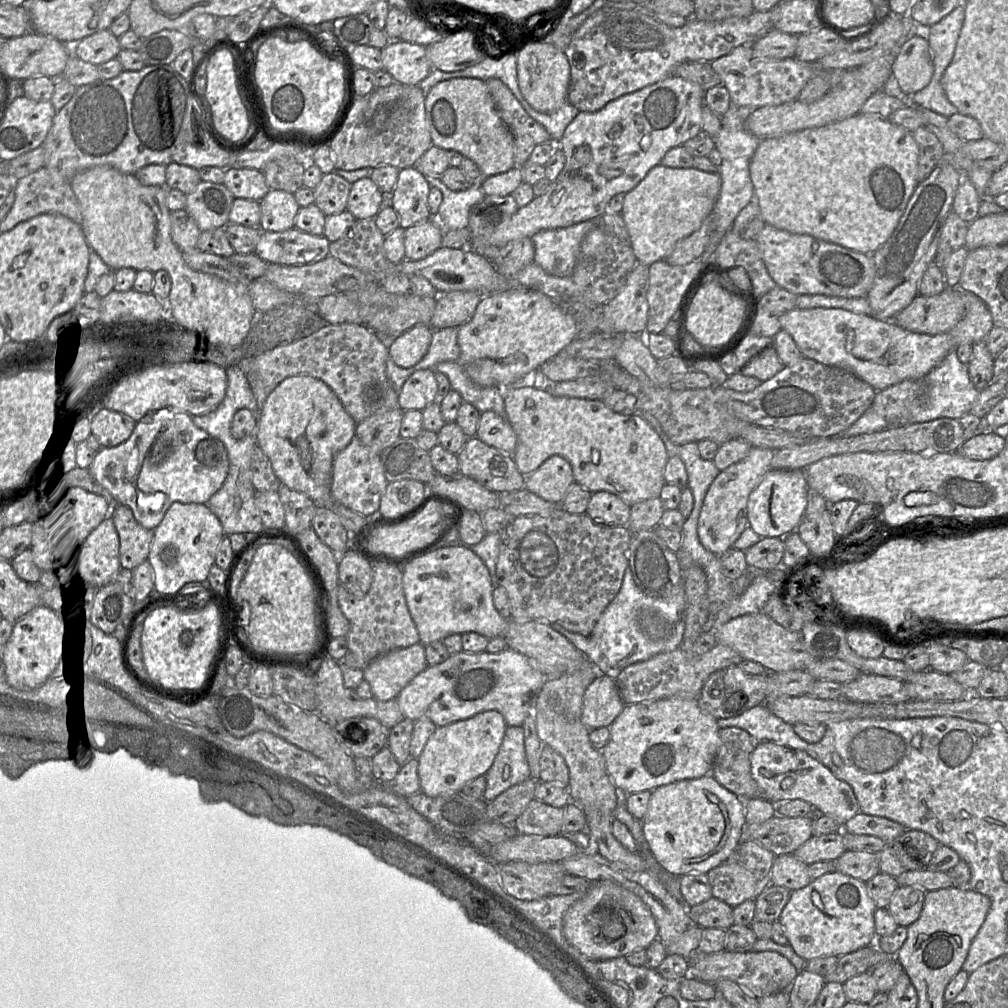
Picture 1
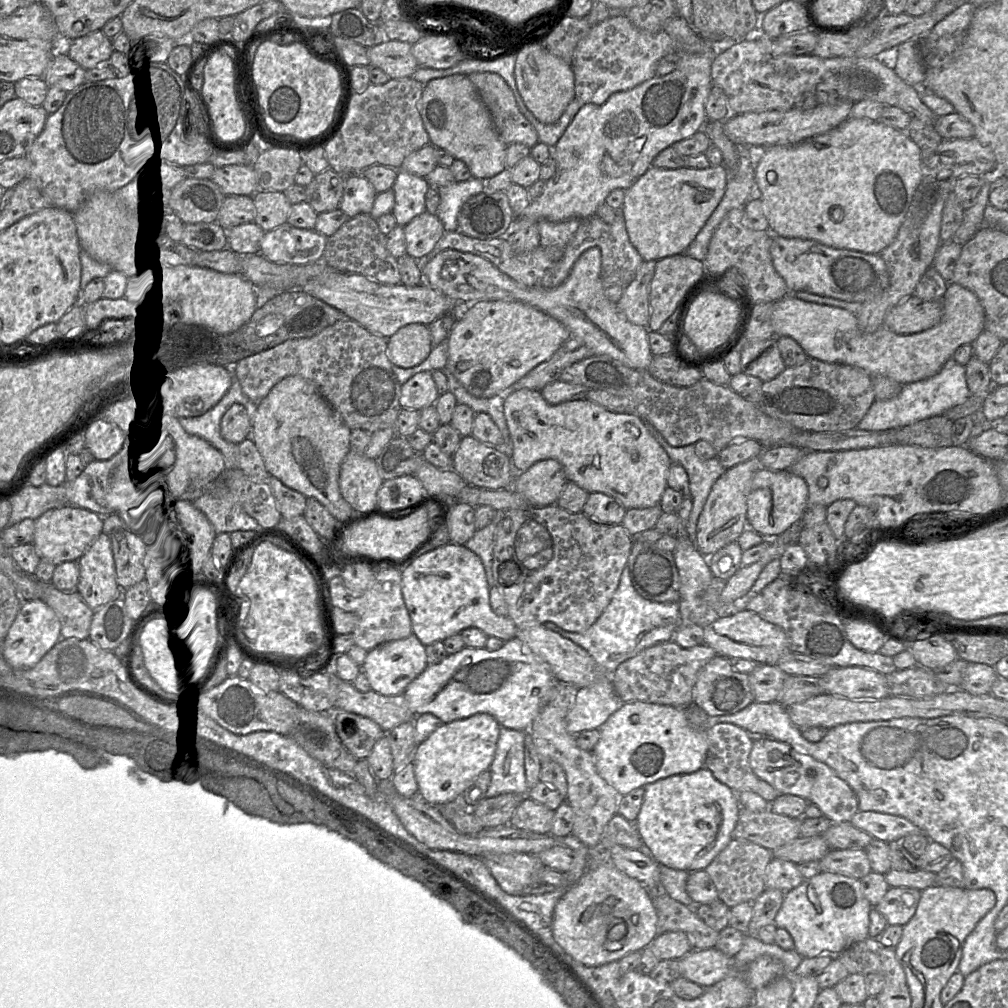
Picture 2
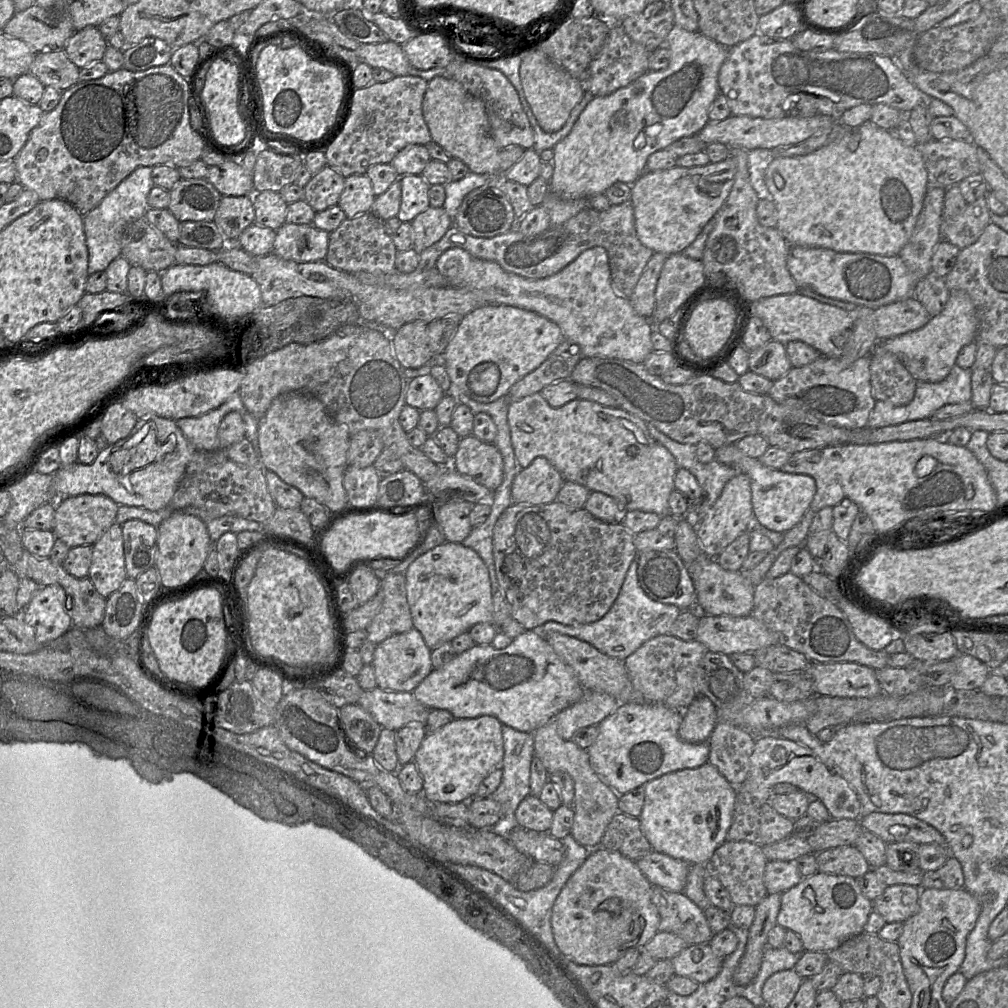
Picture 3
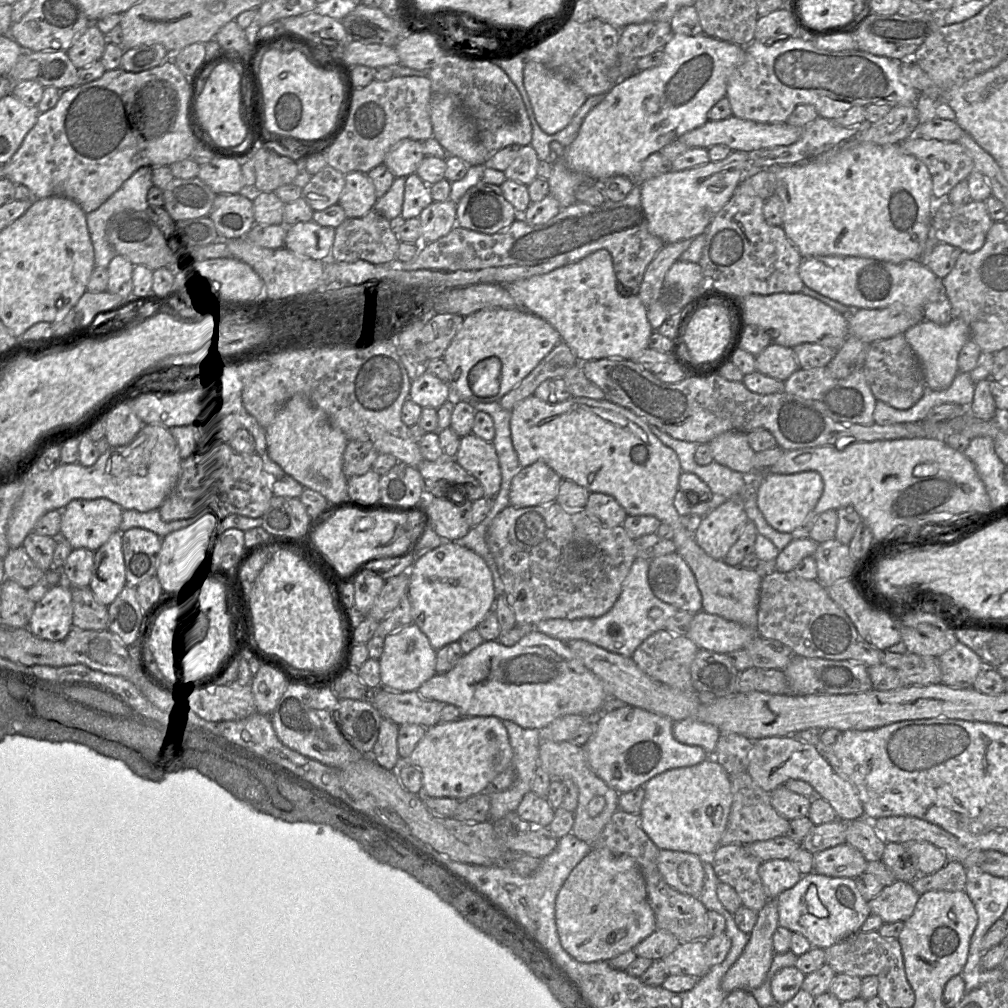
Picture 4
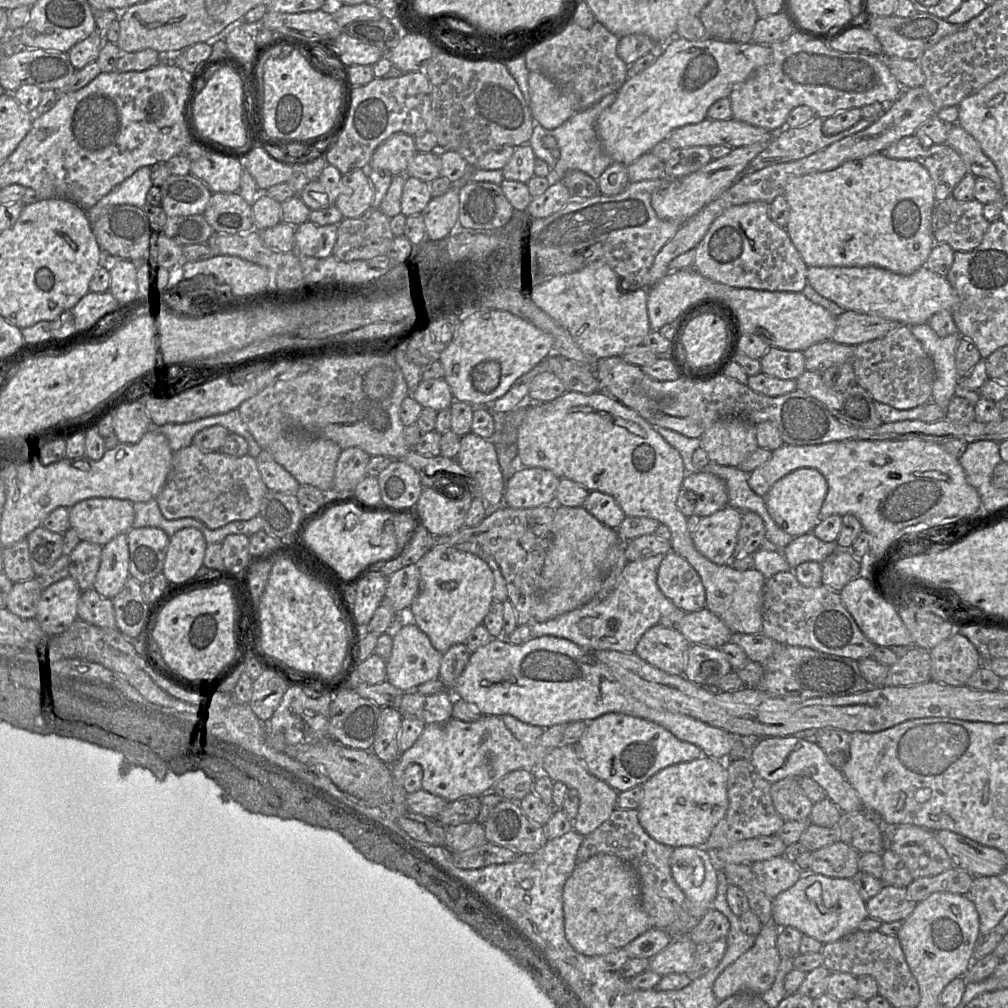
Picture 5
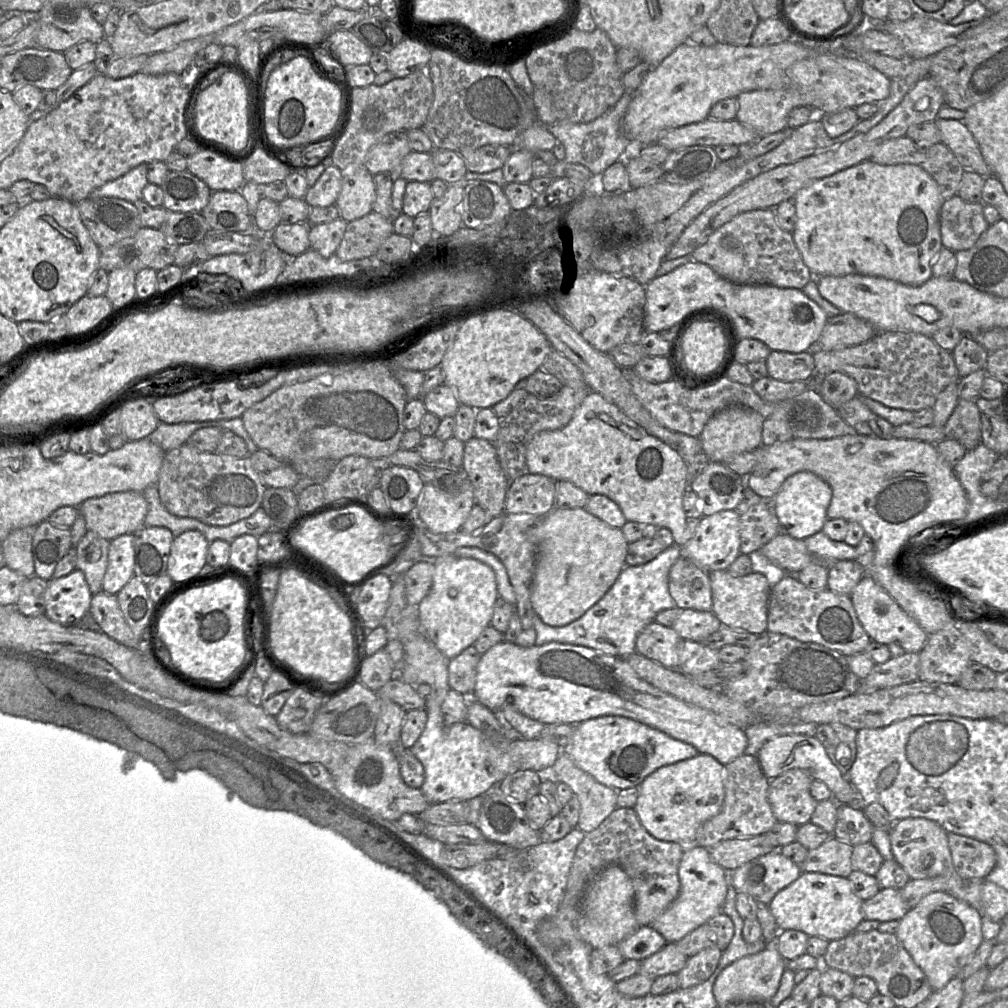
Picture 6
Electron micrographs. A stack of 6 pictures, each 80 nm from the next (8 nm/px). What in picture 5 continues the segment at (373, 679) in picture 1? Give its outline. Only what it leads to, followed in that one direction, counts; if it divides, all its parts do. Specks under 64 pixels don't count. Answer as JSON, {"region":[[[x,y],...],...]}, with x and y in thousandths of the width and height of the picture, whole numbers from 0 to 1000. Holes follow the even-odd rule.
{"region":[[[409,616],[394,620],[389,626],[389,647],[383,656],[383,675],[390,681],[400,685],[412,685],[424,676],[436,673],[438,649],[428,639],[425,631]]]}

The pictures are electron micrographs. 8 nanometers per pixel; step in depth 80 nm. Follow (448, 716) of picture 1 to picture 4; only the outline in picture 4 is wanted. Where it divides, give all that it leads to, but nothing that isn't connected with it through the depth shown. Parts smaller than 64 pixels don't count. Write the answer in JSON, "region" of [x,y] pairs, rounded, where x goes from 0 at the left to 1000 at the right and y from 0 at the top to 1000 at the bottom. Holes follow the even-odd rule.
{"region":[[[533,625],[519,631],[515,637],[502,642],[494,637],[480,636],[459,650],[444,667],[432,669],[415,684],[424,694],[433,694],[452,700],[460,711],[487,710],[505,714],[522,723],[542,723],[551,713],[565,709],[593,711],[604,689],[597,676],[563,643],[561,637]]]}

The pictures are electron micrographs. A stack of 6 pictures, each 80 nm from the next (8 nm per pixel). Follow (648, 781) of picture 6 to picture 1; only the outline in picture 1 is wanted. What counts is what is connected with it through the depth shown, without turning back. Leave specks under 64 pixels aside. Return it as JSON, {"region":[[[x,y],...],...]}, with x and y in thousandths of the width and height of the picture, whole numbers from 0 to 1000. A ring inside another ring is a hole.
{"region":[[[705,768],[674,774],[646,785],[642,806],[636,816],[645,844],[661,864],[671,869],[701,867],[716,857],[736,834],[738,794],[713,778]]]}

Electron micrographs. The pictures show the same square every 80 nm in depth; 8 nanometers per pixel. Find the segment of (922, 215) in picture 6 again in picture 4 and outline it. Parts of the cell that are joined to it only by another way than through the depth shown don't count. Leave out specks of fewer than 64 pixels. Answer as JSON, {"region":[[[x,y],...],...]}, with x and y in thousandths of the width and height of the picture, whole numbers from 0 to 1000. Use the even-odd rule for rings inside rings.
{"region":[[[855,142],[844,148],[832,150],[822,160],[810,160],[805,158],[788,164],[766,164],[763,167],[769,172],[769,193],[771,193],[778,205],[776,226],[781,236],[791,246],[796,255],[805,254],[844,254],[865,256],[886,262],[892,262],[900,258],[913,257],[917,252],[919,241],[922,236],[922,222],[928,204],[925,194],[925,179],[920,166],[909,156],[898,153],[891,143],[870,144]]]}

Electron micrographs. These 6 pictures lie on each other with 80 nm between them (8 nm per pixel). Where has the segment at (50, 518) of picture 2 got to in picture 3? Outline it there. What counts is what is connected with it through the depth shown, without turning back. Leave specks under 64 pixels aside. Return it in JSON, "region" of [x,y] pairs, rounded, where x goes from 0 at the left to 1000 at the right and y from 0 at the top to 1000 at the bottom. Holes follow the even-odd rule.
{"region":[[[81,490],[59,495],[56,499],[52,528],[69,544],[92,541],[115,519],[118,500],[107,492]]]}

